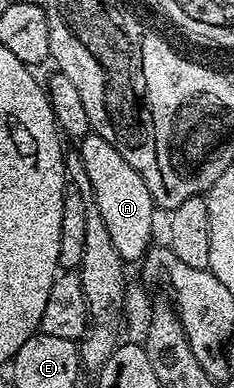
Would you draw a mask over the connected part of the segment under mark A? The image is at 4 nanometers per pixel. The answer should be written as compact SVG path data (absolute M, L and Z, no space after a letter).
M89 132L84 138L79 139L78 149L86 164L86 176L90 176L91 197L96 199L98 212L106 224L106 229L110 231L110 241L114 243L114 248L118 248L118 256L122 256L128 264L132 264L135 258L143 259L153 245L152 217L158 214L157 207L150 196L150 188L146 188L142 176L138 176L138 172L130 168L126 160L122 160L122 152L118 152L114 144L102 140L102 136Z

